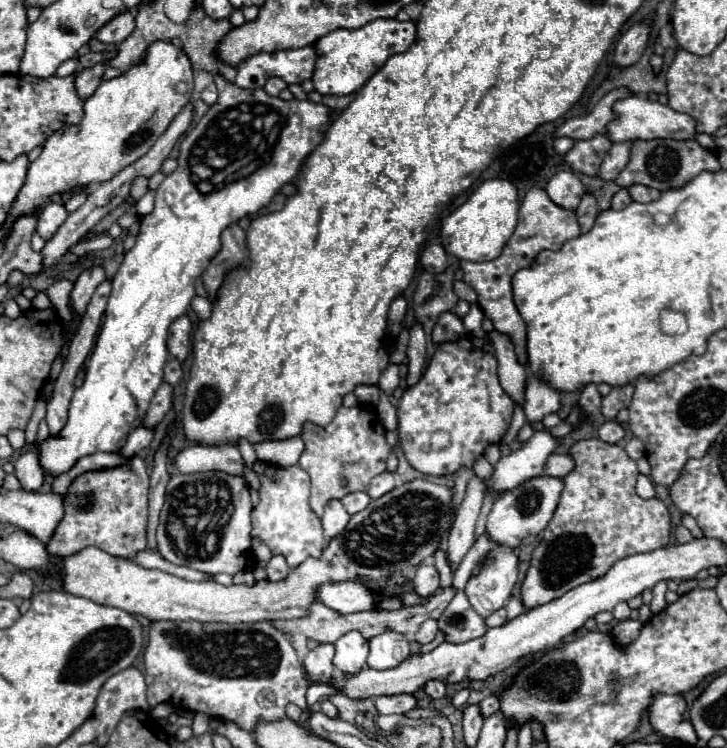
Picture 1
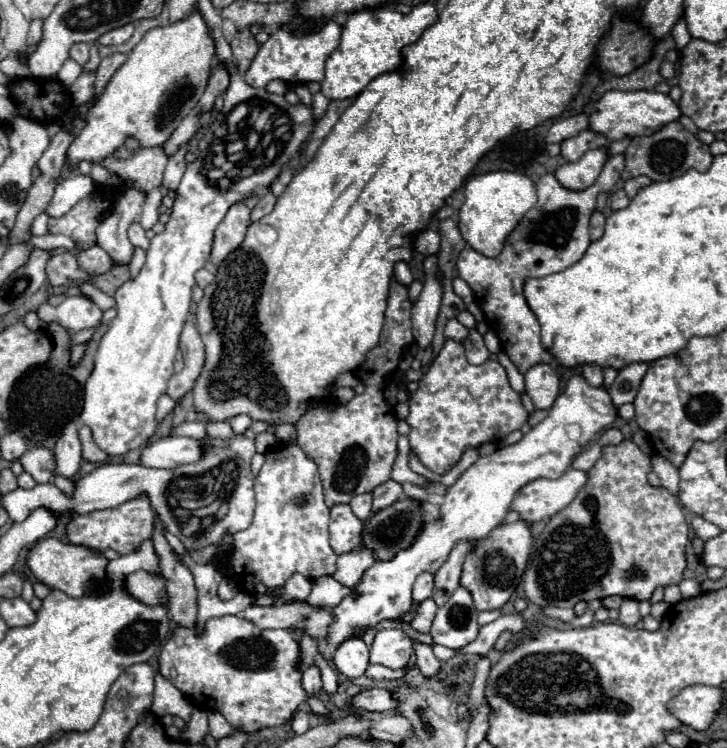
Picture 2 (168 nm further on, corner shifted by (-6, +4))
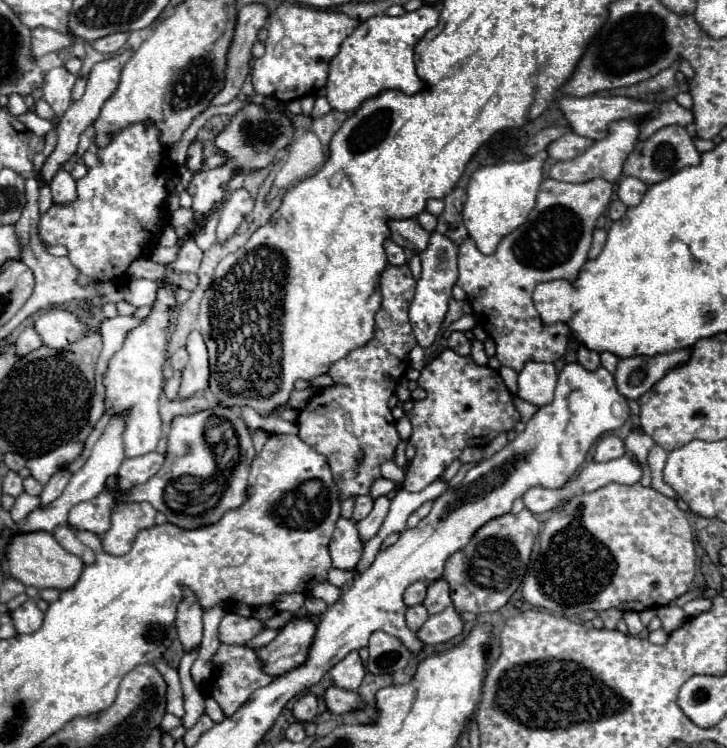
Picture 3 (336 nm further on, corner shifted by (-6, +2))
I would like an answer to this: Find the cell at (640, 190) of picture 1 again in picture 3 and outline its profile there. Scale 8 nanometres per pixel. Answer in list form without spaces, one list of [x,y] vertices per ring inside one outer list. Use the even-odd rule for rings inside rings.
[[[632,176],[622,178],[622,182],[618,184],[618,198],[626,204],[626,206],[636,206],[640,202],[640,198],[644,196],[644,192],[648,190],[648,186]]]

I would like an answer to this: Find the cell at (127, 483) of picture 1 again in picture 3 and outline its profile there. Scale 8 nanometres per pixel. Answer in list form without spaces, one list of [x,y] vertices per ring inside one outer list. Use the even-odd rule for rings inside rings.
[[[132,502],[132,504],[114,506],[112,524],[108,532],[100,534],[104,552],[112,556],[128,554],[138,532],[154,526],[154,516],[156,516],[156,510],[148,502],[142,502],[142,504]]]

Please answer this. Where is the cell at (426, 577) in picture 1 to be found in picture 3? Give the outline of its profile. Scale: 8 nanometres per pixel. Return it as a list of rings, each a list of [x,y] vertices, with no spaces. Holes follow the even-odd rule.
[[[414,582],[412,586],[408,586],[408,590],[404,592],[404,602],[406,602],[406,606],[416,606],[416,604],[422,604],[424,602],[424,598],[426,598],[426,590],[428,590],[428,586],[426,586],[426,582]]]

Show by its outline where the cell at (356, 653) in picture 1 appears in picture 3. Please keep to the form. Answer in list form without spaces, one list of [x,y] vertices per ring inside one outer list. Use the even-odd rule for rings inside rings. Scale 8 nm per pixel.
[[[350,652],[344,660],[340,660],[332,670],[330,670],[330,676],[334,680],[334,684],[338,688],[344,688],[344,690],[356,690],[364,678],[366,670],[362,666],[362,660],[358,656],[358,652]]]

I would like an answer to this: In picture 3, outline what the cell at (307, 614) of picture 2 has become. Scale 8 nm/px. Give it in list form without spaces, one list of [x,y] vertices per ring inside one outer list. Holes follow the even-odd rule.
[[[228,612],[220,622],[218,636],[220,636],[220,642],[224,644],[246,644],[248,640],[258,636],[264,628],[266,628],[264,622],[254,616],[244,618],[240,614]]]

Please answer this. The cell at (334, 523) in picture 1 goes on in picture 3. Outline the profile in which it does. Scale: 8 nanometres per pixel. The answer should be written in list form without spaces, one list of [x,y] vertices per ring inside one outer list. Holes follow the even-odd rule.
[[[342,518],[336,522],[334,536],[330,540],[330,556],[334,568],[354,568],[362,556],[364,542],[358,534],[356,522]]]

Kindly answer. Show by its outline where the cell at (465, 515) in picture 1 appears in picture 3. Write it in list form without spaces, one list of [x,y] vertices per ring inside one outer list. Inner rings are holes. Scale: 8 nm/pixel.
[[[438,578],[434,580],[430,586],[428,586],[428,594],[422,602],[430,614],[438,614],[442,612],[446,606],[452,604],[452,598],[450,598],[450,586],[444,578]]]

